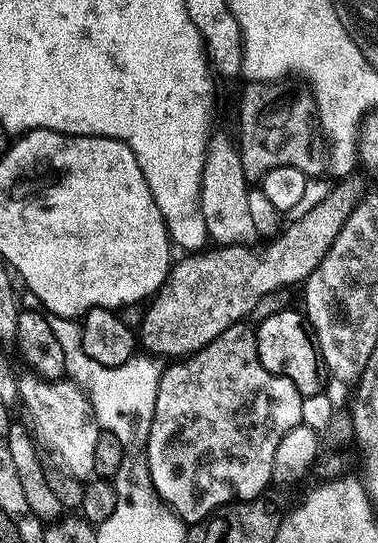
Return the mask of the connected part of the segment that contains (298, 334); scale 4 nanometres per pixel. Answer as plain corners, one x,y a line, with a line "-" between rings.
283,308
280,312
265,317
257,324
257,335
261,364
273,374
289,378
289,382
297,386
303,397
312,396
328,387
326,384
329,383
329,376
325,371
318,338
302,311
294,312
291,308

